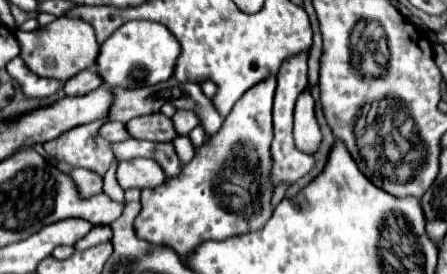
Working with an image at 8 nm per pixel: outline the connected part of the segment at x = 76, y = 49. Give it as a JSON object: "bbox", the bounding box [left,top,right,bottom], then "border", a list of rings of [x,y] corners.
{"bbox":[16,17,100,83],"border":[[[58,17],[44,29],[40,27],[36,31],[18,29],[16,37],[22,47],[20,57],[24,59],[26,67],[40,77],[52,77],[62,83],[64,83],[64,79],[70,79],[76,73],[80,73],[88,67],[94,67],[98,51],[100,51],[92,25],[88,25],[86,21],[80,21],[80,19],[70,19],[70,17]]]}

